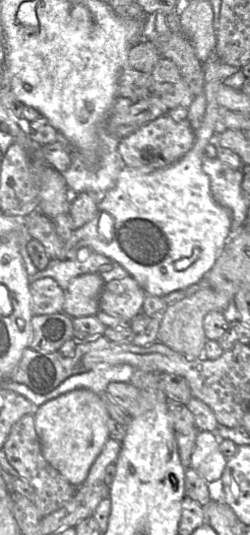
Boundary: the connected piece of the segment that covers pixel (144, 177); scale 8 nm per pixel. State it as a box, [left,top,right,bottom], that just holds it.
[64,53,232,297]

